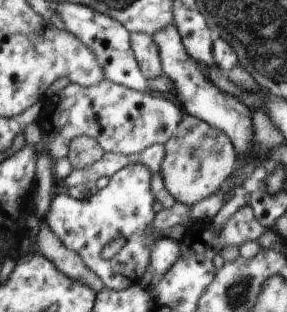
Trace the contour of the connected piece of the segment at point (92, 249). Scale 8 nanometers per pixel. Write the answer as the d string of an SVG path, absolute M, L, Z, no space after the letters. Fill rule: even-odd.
M135 163L119 169L109 177L105 187L82 200L74 199L68 193L54 195L44 223L58 235L68 249L83 257L84 265L98 276L104 288L121 290L136 284L148 265L154 241L167 234L167 231L162 233L152 229L155 215L152 205L155 196L151 192L151 180L150 169ZM118 237L126 239L124 247L112 258L102 259L102 247Z

